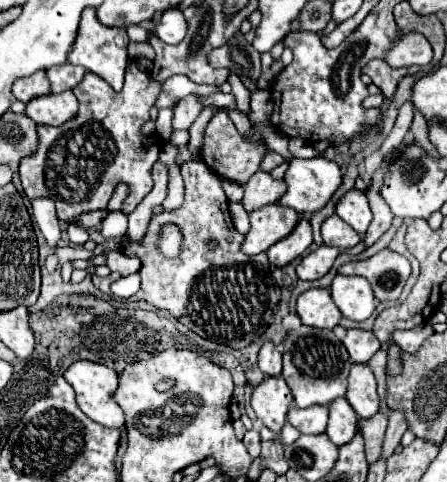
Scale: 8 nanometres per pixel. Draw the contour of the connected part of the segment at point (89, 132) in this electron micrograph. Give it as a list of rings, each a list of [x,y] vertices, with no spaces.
[[[133,58],[127,62],[125,86],[121,92],[115,92],[103,78],[87,72],[81,84],[73,88],[79,100],[77,116],[57,128],[37,126],[37,150],[19,164],[27,198],[51,198],[57,206],[59,220],[75,222],[85,212],[105,210],[115,186],[125,182],[131,192],[121,210],[131,214],[153,188],[151,166],[157,162],[163,146],[163,140],[141,134],[141,126],[149,120],[149,110],[157,102],[159,92],[161,84],[157,84],[149,72],[143,72]]]

